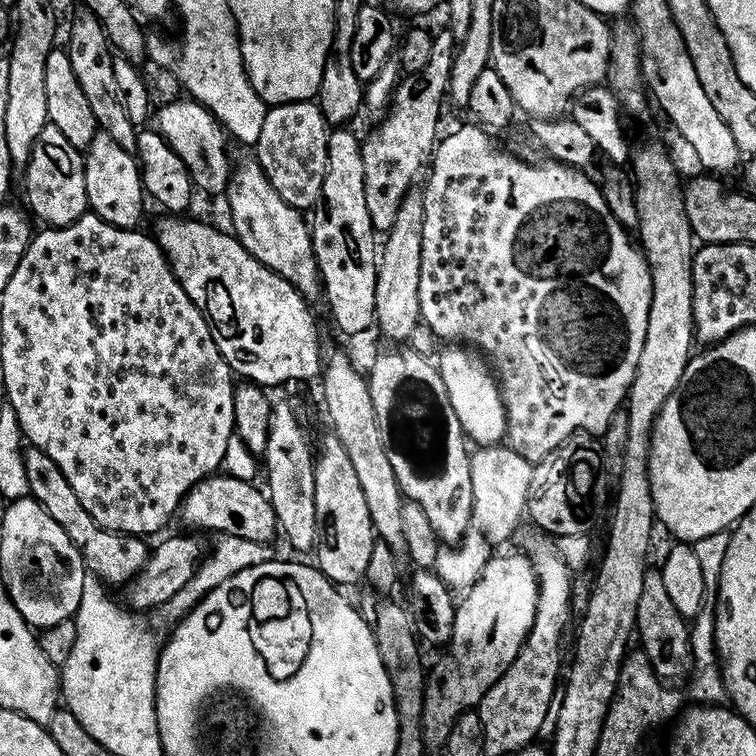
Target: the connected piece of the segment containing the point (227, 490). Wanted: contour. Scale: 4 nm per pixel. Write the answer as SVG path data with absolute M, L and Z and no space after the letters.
M224 474L208 477L198 487L189 492L182 505L182 518L183 516L192 526L212 530L216 532L215 534L242 538L243 541L265 546L271 545L270 542L280 532L277 512L273 508L271 499L261 489L259 491L256 487L236 478L226 478Z

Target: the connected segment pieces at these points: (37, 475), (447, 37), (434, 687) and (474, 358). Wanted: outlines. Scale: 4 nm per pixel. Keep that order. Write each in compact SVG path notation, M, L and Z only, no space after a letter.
M28 446L24 450L24 466L26 468L26 478L30 478L30 496L36 500L70 534L74 546L84 555L85 569L91 575L104 581L105 585L120 584L127 585L143 570L145 562L150 555L150 548L147 548L145 541L139 536L125 536L119 532L106 532L98 527L94 518L86 514L82 502L78 502L78 494L66 482L66 474L58 470L58 466L42 450Z
M437 31L434 36L434 54L430 54L430 66L401 79L383 117L385 120L369 134L368 140L366 136L363 141L366 210L370 210L372 227L377 233L387 234L392 231L394 222L398 222L398 210L413 187L412 179L423 168L425 171L430 157L436 151L440 111L449 95L448 83L452 81L452 61L456 59L457 47L458 41L451 31Z
M493 555L492 561L482 570L474 587L463 593L464 601L459 601L456 621L452 627L452 638L448 653L440 660L436 669L431 669L424 690L424 746L429 753L447 749L450 730L456 719L464 712L479 709L480 703L490 694L490 690L514 666L522 646L528 641L530 630L538 614L540 583L531 559L524 556Z
M456 344L447 345L445 348L447 349L440 360L438 359L440 377L454 406L454 414L458 414L458 422L462 422L465 437L473 445L499 445L508 435L508 415L504 409L504 399L500 397L500 386L496 383L493 369L479 351Z

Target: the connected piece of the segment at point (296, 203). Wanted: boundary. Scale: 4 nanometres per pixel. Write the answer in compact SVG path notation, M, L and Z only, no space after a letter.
M301 102L298 104L281 104L273 107L266 118L266 126L262 126L262 138L254 146L254 156L261 170L270 178L274 190L278 190L281 198L291 208L312 210L320 203L322 186L326 182L328 169L328 137L330 125L324 119L324 112L319 103Z

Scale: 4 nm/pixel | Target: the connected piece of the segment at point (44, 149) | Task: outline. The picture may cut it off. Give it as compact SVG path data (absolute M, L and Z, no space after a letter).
M49 126L42 130L42 134L38 134L38 142L34 142L34 150L28 160L26 175L28 175L28 204L33 212L31 215L45 220L45 225L68 228L83 216L89 215L84 156L81 149L66 142L62 130Z

